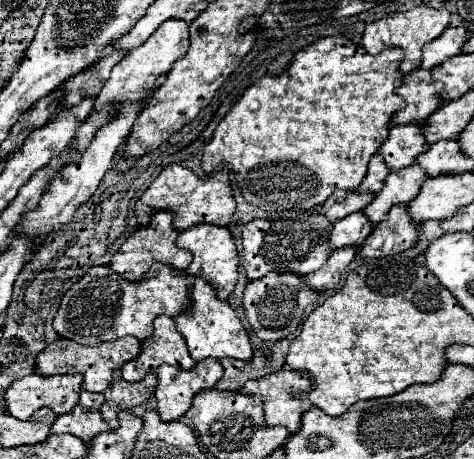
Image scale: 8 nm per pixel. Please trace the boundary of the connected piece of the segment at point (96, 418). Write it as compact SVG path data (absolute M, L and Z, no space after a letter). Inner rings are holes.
M79 405L71 413L59 415L55 419L55 423L51 425L51 433L71 433L85 443L103 431L109 431L109 427L107 427L107 423L103 423L99 411L83 409Z

